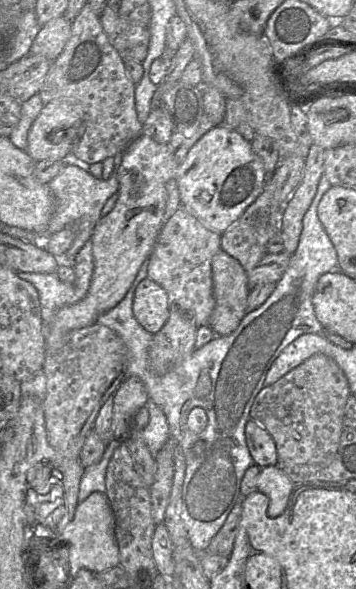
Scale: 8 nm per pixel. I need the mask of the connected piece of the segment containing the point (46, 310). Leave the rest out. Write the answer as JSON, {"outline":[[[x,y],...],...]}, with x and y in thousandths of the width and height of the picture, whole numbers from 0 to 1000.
{"outline":[[[256,406],[213,433],[208,457],[213,469],[208,482],[171,477],[157,462],[124,465],[45,460],[59,474],[101,489],[115,518],[118,545],[126,552],[138,552],[149,545],[169,525],[216,514],[244,499],[264,462]]]}

